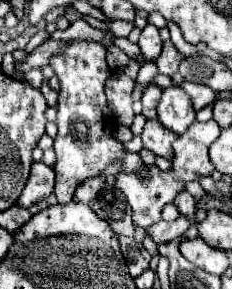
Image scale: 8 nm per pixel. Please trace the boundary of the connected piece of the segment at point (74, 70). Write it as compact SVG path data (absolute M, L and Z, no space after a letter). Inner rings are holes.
M68 41L66 51L62 55L52 57L50 65L60 81L60 91L58 91L58 135L54 137L54 151L56 151L56 163L54 163L54 173L56 173L56 199L58 203L66 205L76 187L88 179L98 175L102 169L108 165L121 161L122 172L136 175L146 175L146 165L137 153L126 153L122 143L118 143L112 135L114 123L112 123L112 113L108 109L108 101L104 95L104 85L112 77L112 69L108 67L106 61L106 47L96 41Z

